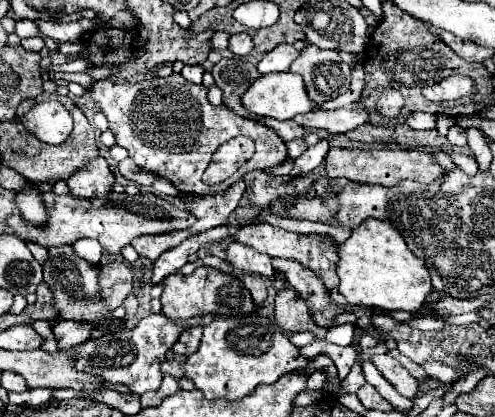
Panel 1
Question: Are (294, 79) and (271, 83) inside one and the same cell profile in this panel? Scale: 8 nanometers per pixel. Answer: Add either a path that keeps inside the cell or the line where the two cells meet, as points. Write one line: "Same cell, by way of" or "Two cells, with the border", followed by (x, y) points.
Same cell, by way of (282, 82)

